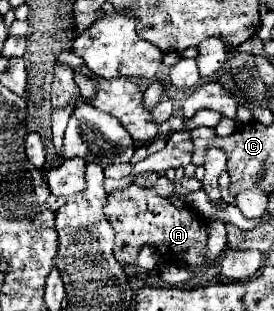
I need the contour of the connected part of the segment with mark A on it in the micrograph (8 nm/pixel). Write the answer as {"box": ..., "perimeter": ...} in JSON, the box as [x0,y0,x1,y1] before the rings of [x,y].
{"box":[104,184,208,266],"perimeter":[[[132,184],[126,190],[118,190],[108,196],[104,206],[104,216],[114,228],[114,256],[120,264],[134,264],[142,244],[152,244],[166,258],[172,256],[174,262],[188,266],[204,266],[206,258],[206,238],[208,222],[200,220],[192,208],[174,208],[174,204],[156,194],[154,188],[140,188]]]}

